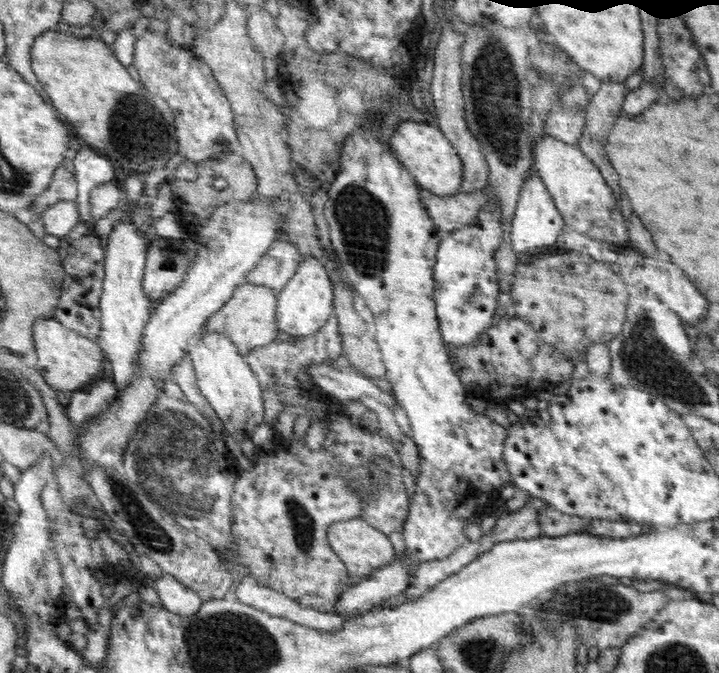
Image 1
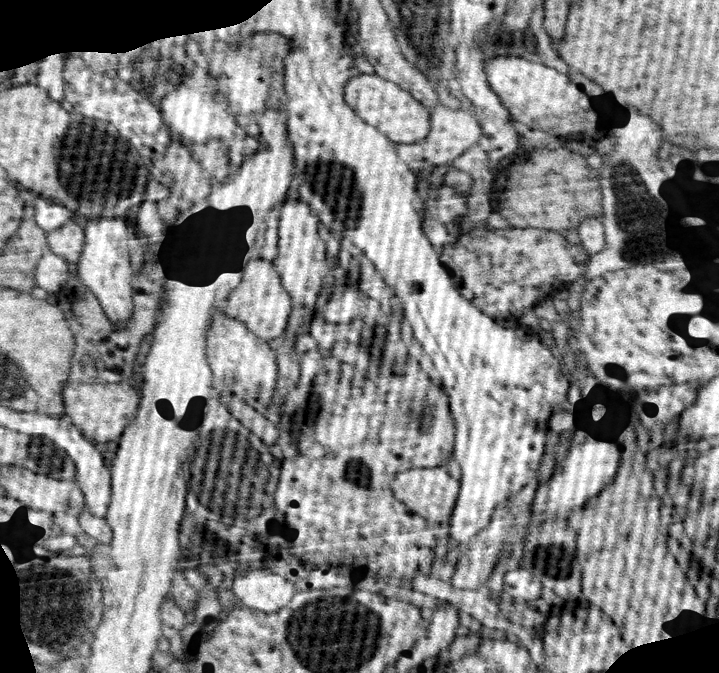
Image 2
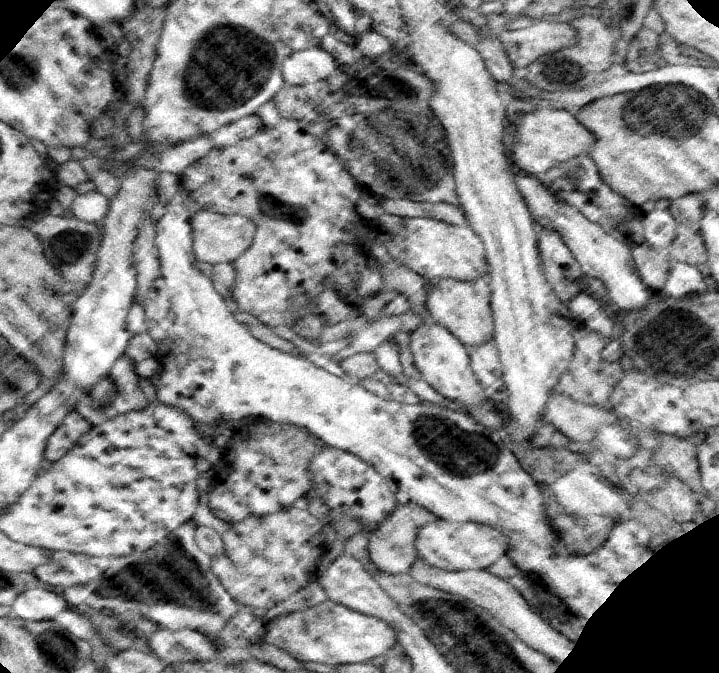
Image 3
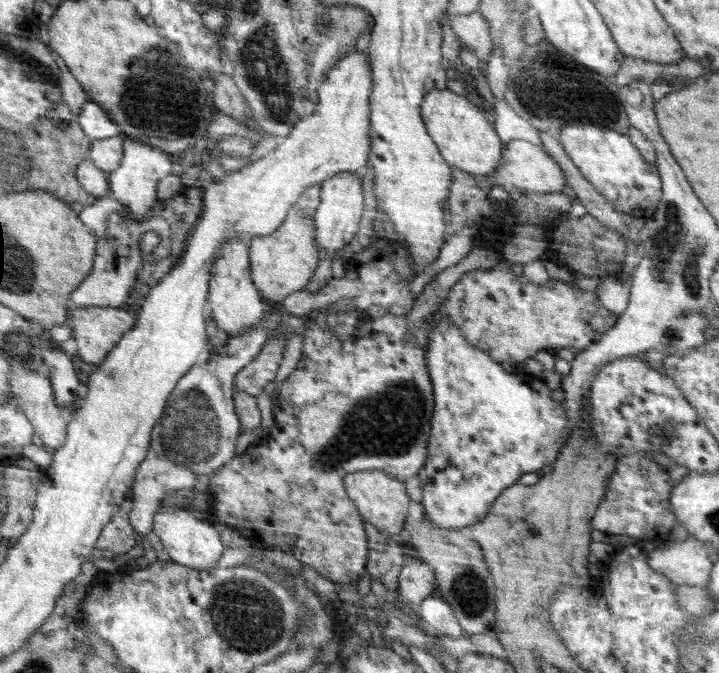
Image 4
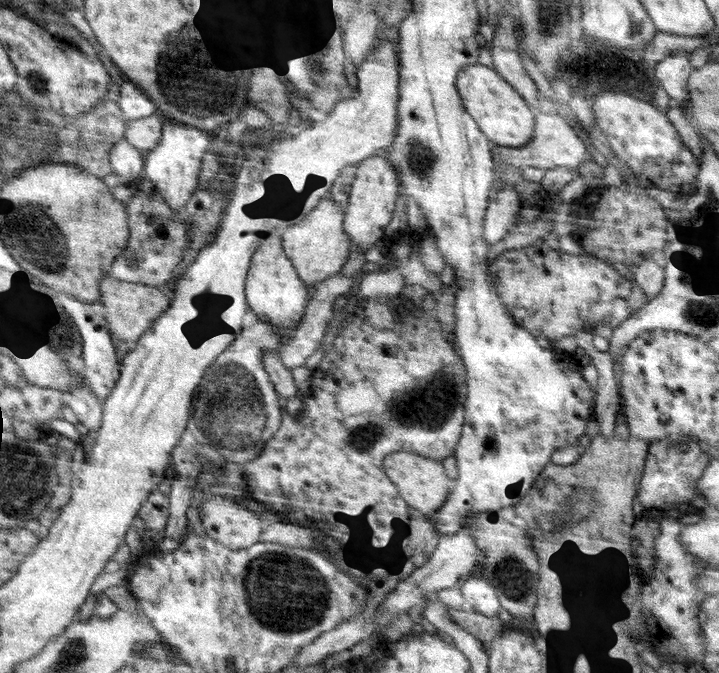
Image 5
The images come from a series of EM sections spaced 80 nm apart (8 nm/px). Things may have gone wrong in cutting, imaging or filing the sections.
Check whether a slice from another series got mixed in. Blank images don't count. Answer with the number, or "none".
none

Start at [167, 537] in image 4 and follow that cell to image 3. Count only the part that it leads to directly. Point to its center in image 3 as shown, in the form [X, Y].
[311, 65]

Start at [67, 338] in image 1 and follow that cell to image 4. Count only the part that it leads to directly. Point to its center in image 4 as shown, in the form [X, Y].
[97, 330]

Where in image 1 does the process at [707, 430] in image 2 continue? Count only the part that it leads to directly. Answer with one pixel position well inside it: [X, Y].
[230, 665]

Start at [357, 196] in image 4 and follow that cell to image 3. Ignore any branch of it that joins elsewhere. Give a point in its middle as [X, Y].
[442, 361]

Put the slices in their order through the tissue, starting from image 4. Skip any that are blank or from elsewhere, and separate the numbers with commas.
4, 5, 2, 3, 1

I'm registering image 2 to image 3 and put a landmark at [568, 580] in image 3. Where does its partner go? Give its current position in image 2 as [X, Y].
[307, 20]

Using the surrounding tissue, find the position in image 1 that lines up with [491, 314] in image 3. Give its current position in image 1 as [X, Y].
[240, 288]

